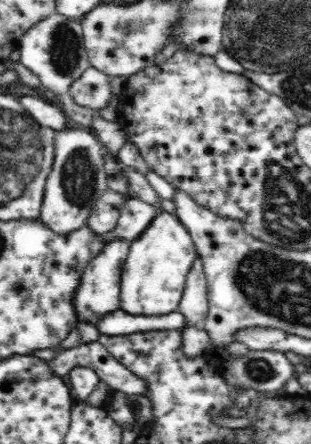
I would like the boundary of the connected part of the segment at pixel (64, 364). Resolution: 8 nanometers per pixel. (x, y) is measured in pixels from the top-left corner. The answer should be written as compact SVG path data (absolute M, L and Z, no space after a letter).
M99 341L61 351L48 361L48 365L60 377L68 374L74 366L87 367L93 369L111 389L128 395L143 395L145 392L145 382L119 363Z

